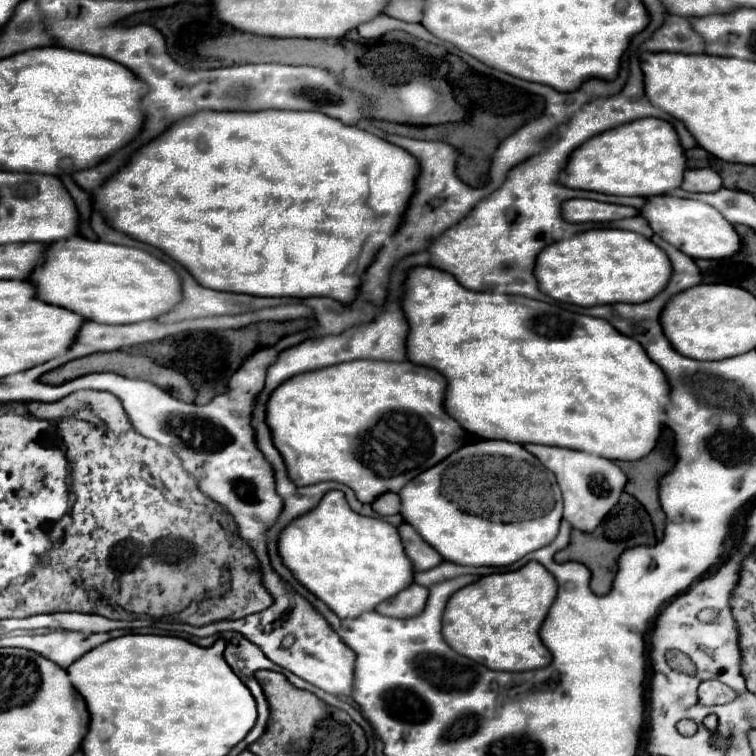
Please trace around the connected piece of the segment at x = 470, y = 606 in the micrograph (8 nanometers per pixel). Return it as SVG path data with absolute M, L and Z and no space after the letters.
M529 561L527 565L523 565L517 571L485 575L485 577L477 579L475 583L455 591L449 597L447 607L443 611L443 639L459 655L465 655L465 657L469 657L469 659L493 669L493 671L531 671L531 669L541 669L541 667L549 665L551 653L541 643L539 627L541 627L543 619L547 617L547 611L553 605L555 595L557 595L557 581L537 561Z

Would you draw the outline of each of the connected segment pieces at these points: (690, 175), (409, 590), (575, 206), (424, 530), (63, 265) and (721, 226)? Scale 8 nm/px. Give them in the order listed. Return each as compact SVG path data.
M685 169L681 187L693 193L711 193L721 189L721 177L713 169Z
M411 583L409 587L405 587L405 591L399 591L399 595L395 595L393 599L379 603L375 611L387 617L413 617L423 611L427 595L429 595L427 587Z
M567 199L561 205L561 217L569 223L587 223L587 221L617 221L625 217L635 217L635 207L599 203L589 199Z
M475 441L411 479L401 491L401 515L445 561L505 567L551 543L563 517L555 475L535 455L509 441Z
M81 235L47 245L49 255L41 271L29 279L45 303L69 307L86 320L105 324L127 324L157 319L181 301L179 275L151 253L135 247L123 247L103 241L91 241Z
M655 195L653 199L645 199L645 205L639 209L639 213L647 219L653 233L657 233L667 243L673 243L673 247L689 257L723 259L739 249L739 235L735 233L733 225L707 203L671 195Z

